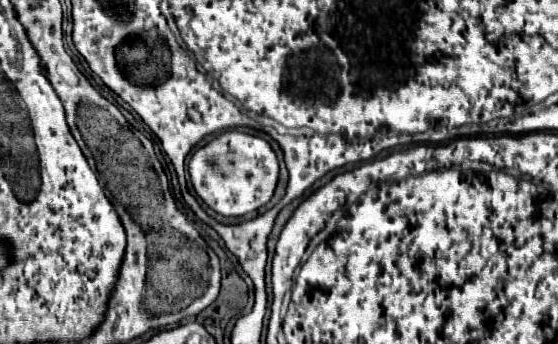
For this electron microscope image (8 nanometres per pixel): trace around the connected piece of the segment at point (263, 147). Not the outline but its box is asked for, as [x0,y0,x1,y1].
[189,131,279,217]

